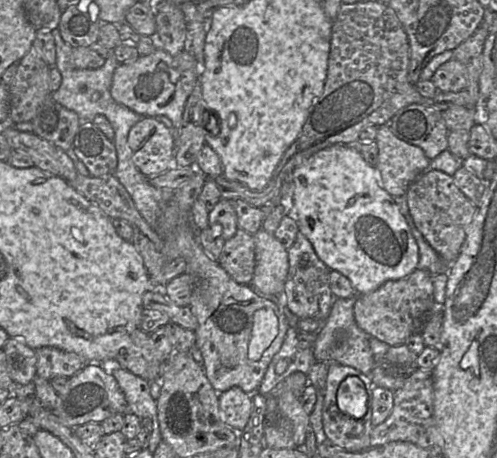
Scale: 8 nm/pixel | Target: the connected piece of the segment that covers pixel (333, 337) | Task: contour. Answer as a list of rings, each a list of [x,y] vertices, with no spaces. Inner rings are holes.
[[[358,295],[350,298],[336,298],[333,300],[330,315],[319,332],[314,347],[300,348],[298,329],[290,325],[283,344],[280,350],[273,356],[258,391],[267,396],[277,384],[292,373],[301,371],[307,375],[317,361],[338,362],[342,365],[358,369],[367,376],[371,376],[372,369],[375,366],[375,358],[369,344],[370,337],[372,336],[360,329],[356,324],[353,309],[357,296]],[[286,358],[291,359],[290,364],[282,374],[277,374],[275,371],[277,362]]]

